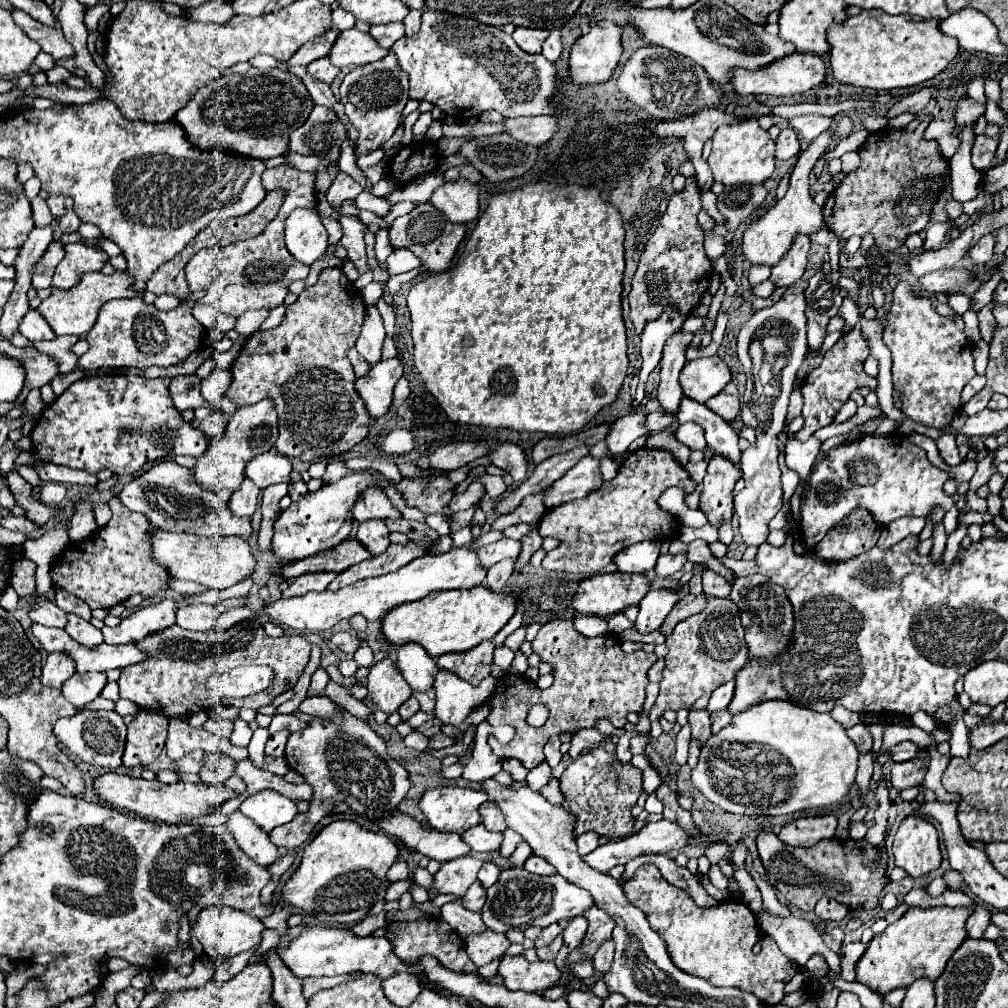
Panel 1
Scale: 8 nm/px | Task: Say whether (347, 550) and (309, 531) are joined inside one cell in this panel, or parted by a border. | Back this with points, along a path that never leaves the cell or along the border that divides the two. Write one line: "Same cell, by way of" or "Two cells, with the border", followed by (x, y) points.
Two cells, with the border (302, 559), (313, 557), (318, 553), (332, 549), (332, 547), (336, 547), (336, 545), (339, 545), (344, 539), (349, 537)

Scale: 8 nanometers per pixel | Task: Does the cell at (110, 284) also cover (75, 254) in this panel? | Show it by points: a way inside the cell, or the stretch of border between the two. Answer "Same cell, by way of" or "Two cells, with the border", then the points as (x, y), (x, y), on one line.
Two cells, with the border (52, 288), (68, 290), (74, 287), (74, 285), (77, 285), (80, 282), (80, 279), (86, 273), (101, 272)

